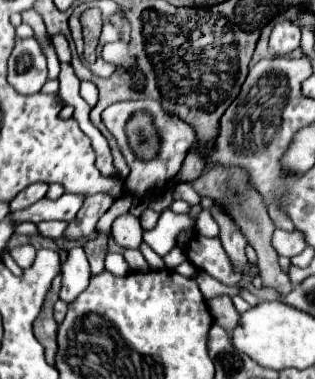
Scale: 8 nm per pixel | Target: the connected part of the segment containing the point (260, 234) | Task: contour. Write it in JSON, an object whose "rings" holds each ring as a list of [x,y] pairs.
{"rings":[[[230,167],[230,169],[210,169],[204,177],[200,177],[196,183],[192,183],[196,187],[196,191],[202,197],[210,197],[216,205],[222,205],[222,209],[230,215],[230,219],[234,219],[234,223],[246,237],[246,243],[254,247],[254,251],[258,253],[258,267],[260,267],[260,275],[264,281],[264,287],[274,287],[280,293],[290,293],[292,285],[288,275],[284,275],[280,271],[278,265],[278,255],[274,253],[274,249],[270,247],[270,239],[274,233],[274,223],[266,213],[266,207],[262,205],[262,197],[258,195],[258,191],[254,191],[252,187],[248,187],[248,175],[246,171],[238,169],[238,167]]]}

